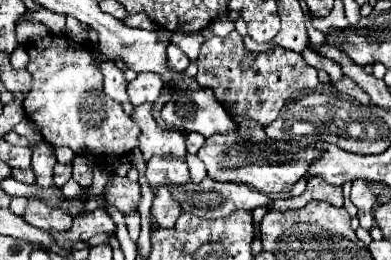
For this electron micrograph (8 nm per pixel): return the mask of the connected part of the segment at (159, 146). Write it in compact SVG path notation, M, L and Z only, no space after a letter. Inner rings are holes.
M150 103L142 105L142 107L134 107L132 111L132 119L134 123L138 123L140 127L140 151L144 153L144 159L148 161L152 155L160 155L160 157L176 157L186 161L186 139L180 131L166 131L162 129L154 115L152 115L152 107Z

